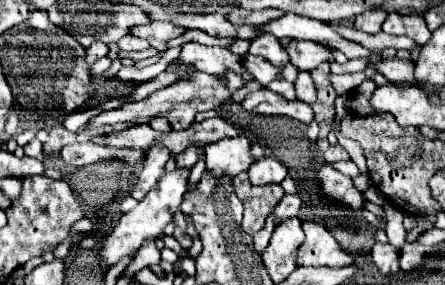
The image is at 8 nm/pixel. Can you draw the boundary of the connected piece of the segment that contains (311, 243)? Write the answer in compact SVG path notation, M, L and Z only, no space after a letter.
M305 221L307 237L297 253L297 267L329 267L338 269L353 263L352 258L341 251L341 245L331 237L325 225Z

